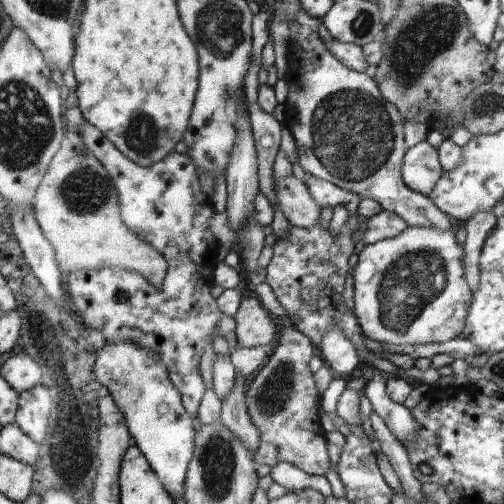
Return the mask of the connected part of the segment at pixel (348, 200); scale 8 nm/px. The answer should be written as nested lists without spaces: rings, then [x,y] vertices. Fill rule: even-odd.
[[[305,174],[303,183],[306,185],[306,188],[309,188],[310,196],[318,204],[320,212],[326,209],[326,206],[335,208],[337,205],[342,205],[348,210],[350,215],[358,213],[360,197],[356,196],[354,192],[348,192],[346,189],[316,178],[312,174]]]

